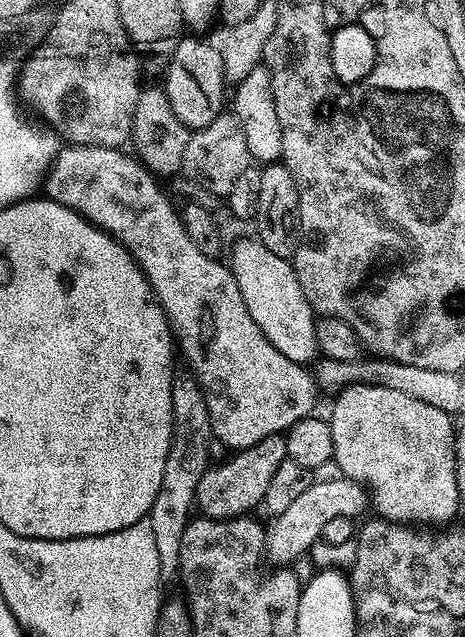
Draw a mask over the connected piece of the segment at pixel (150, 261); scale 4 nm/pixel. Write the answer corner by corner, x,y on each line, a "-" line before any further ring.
65,145
42,179
43,193
58,204
78,212
99,230
105,230
111,238
122,243
140,265
140,271
146,276
164,309
164,315
168,317
179,353
181,350
188,361
185,362
187,369
196,377
206,396
213,439
235,452
258,444
258,440
266,440
266,436
284,434
298,420
309,417
315,411
312,410
318,395
315,377
303,365
282,356
270,344
246,310
238,282
229,267
220,258
202,256
202,252
198,252
198,244
186,236
183,217
177,210
175,212
163,192
156,187
153,175
131,153
124,152
115,146

